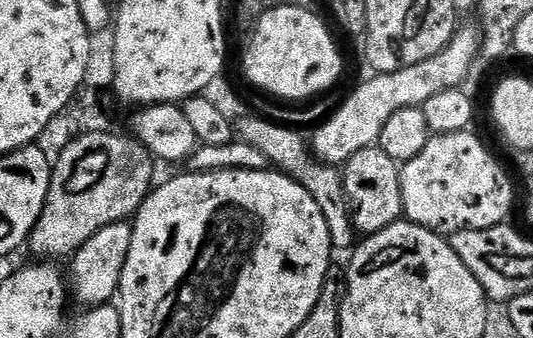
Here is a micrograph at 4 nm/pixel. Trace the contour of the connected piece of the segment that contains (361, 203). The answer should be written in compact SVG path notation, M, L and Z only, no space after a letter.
M375 145L360 149L360 153L352 153L342 171L342 184L346 190L355 232L363 236L375 235L403 218L400 165L395 159L388 157L382 147Z

